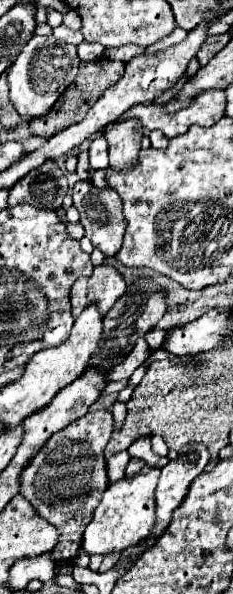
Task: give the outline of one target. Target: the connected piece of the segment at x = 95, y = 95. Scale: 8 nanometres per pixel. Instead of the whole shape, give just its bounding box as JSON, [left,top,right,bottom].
[30,58,124,138]

